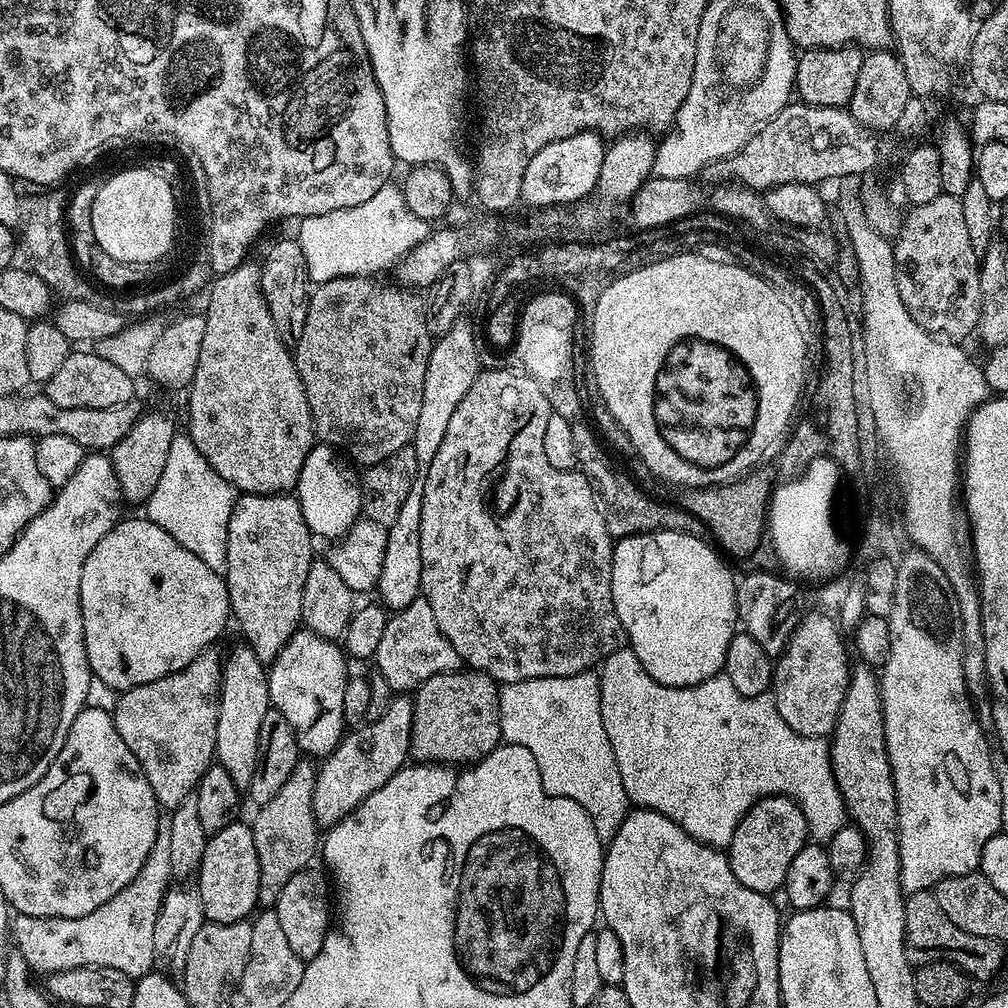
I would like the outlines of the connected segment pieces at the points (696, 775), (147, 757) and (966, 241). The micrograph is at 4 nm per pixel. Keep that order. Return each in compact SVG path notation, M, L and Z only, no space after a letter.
M621 646L618 650L611 652L609 656L604 657L598 668L598 675L600 677L602 726L606 730L606 738L610 738L610 746L614 750L614 762L618 762L618 774L622 774L622 786L626 786L628 799L636 808L654 810L658 814L670 818L678 826L682 826L682 830L686 830L686 834L690 834L690 838L721 850L727 849L728 843L734 838L734 830L738 830L738 822L742 822L744 815L759 800L767 796L788 796L796 801L804 812L808 823L808 834L813 841L830 841L846 824L844 799L832 773L832 753L829 741L819 736L803 736L790 730L790 726L786 726L786 722L782 722L782 714L778 714L778 706L771 695L743 696L738 694L738 690L734 690L734 682L730 682L730 678L723 674L711 676L706 682L685 688L662 686L662 682L658 682L654 678L650 678L650 674L646 674L642 662L638 662L638 654L634 654L632 649L627 646Z
M209 650L198 654L198 658L190 662L190 666L166 678L158 678L154 682L146 682L142 686L134 686L119 693L116 709L112 712L112 721L118 734L122 734L122 742L130 746L130 754L138 758L146 774L146 782L150 782L150 790L154 790L154 798L161 809L174 809L178 806L178 802L182 802L182 798L193 795L202 774L214 762L223 673L221 653Z
M941 194L930 202L922 202L907 209L894 236L894 262L897 266L898 294L906 302L906 310L927 332L953 342L964 342L968 335L980 326L980 259L970 246L970 233L966 230L966 218L962 214L959 196Z

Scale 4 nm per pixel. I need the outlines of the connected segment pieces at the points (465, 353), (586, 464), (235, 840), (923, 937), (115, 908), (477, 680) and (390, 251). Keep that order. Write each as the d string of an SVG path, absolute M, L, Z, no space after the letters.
M462 318L446 334L433 343L430 362L426 366L426 386L422 386L422 410L418 413L418 426L412 435L410 447L418 454L418 474L414 478L414 486L410 486L410 494L406 502L402 502L402 510L398 510L398 518L387 525L386 558L382 562L382 574L378 585L379 599L385 608L395 610L410 606L421 595L422 582L422 494L424 479L430 470L430 462L434 462L434 454L438 454L438 446L442 446L442 438L446 438L446 426L454 415L458 402L466 398L466 390L474 386L476 377L480 375L480 352L476 349L476 332Z
M576 422L572 425L576 463L579 471L584 473L590 486L596 491L596 500L600 503L602 518L606 522L606 530L613 538L637 536L643 532L665 532L666 530L690 534L699 540L708 536L708 527L702 522L698 522L698 518L694 518L692 512L687 512L685 508L681 508L675 503L663 504L662 501L647 496L630 477L615 472L607 464L609 453L602 447L597 433L587 423L585 424L584 422Z
M237 822L209 835L194 887L200 894L204 919L209 924L248 920L257 911L258 850L254 850L254 834L247 823Z
M931 891L913 892L904 901L906 914L906 958L914 966L930 962L946 962L960 968L973 981L988 980L1004 964L1005 945L999 940L978 938L978 934L966 934L950 918L946 918L938 898Z
M161 815L158 830L156 831L155 846L143 863L142 870L135 876L122 891L103 906L98 906L91 914L81 918L36 918L33 915L18 914L12 920L12 936L18 942L19 952L26 958L26 962L33 971L51 974L78 969L82 966L109 966L121 970L132 979L145 976L155 967L154 952L154 925L157 914L161 910L164 896L172 882L170 870L170 820L169 815Z
M461 670L434 674L415 689L412 723L413 761L421 764L477 764L502 743L500 688L485 672Z
M389 182L374 194L374 198L366 198L358 206L350 206L342 210L330 210L326 214L306 216L299 221L300 233L298 239L302 246L302 255L306 258L306 270L309 281L313 285L322 282L330 282L334 278L346 278L347 276L372 276L379 268L391 269L397 261L414 250L430 235L429 221L418 218L406 206L403 187L399 183Z

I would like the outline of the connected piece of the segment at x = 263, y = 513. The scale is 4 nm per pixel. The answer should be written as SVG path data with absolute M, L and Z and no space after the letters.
M244 494L239 497L230 514L230 526L226 538L226 570L223 577L228 582L228 597L232 607L231 615L240 623L243 639L252 647L254 654L266 666L271 665L289 638L301 627L302 586L306 586L306 573L310 571L314 559L312 553L314 537L302 518L300 501L292 494L275 496L254 496Z

